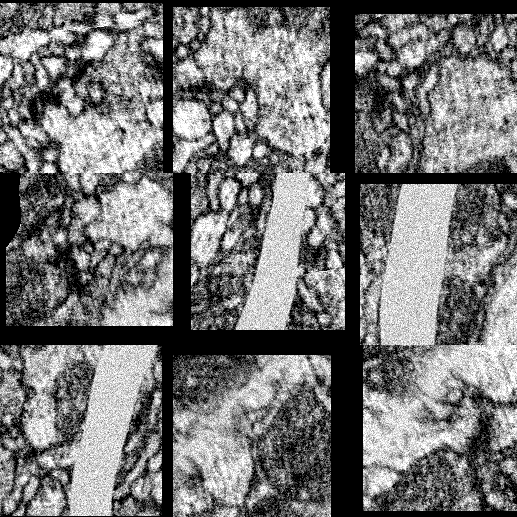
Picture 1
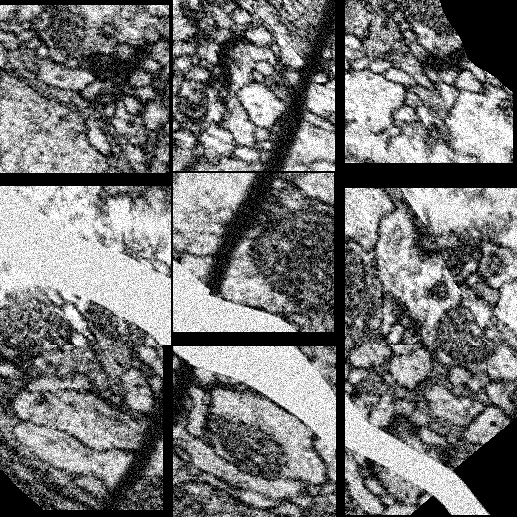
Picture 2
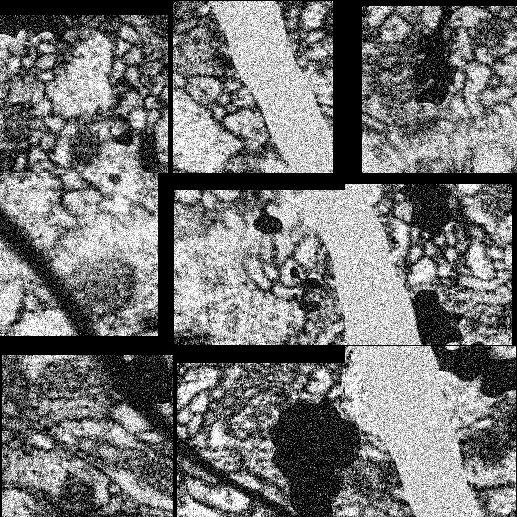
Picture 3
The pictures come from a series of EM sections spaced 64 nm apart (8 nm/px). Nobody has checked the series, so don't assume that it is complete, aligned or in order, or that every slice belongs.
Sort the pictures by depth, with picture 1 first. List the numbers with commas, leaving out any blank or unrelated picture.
1, 2, 3

